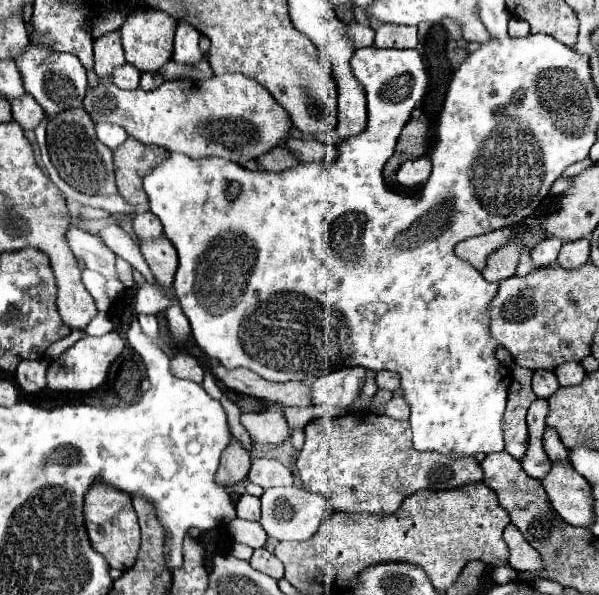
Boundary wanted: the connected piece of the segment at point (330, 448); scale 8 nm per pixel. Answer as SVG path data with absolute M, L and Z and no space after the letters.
M354 412L338 418L316 418L306 426L306 442L296 468L302 488L326 498L328 514L378 514L398 512L404 498L418 490L458 488L482 480L482 468L474 456L452 458L440 452L418 452L412 446L408 420L394 420L370 412Z

